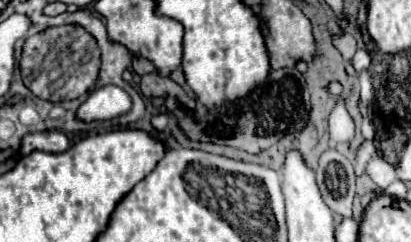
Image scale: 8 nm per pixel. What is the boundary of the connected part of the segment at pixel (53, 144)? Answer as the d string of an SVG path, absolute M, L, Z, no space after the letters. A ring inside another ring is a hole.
M40 131L40 133L28 133L22 139L20 153L30 155L34 149L48 151L48 153L62 153L68 149L68 137L62 131Z

